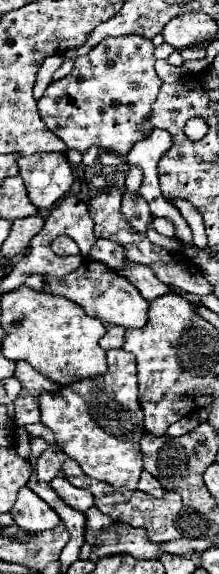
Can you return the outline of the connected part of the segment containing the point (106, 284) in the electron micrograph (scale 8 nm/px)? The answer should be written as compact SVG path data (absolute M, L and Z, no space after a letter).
M84 259L80 267L64 277L48 279L48 289L54 295L62 295L74 303L78 303L86 315L100 319L102 323L120 325L120 327L142 327L148 319L148 301L140 295L140 291L124 277L116 275L114 271L104 271L106 265Z

